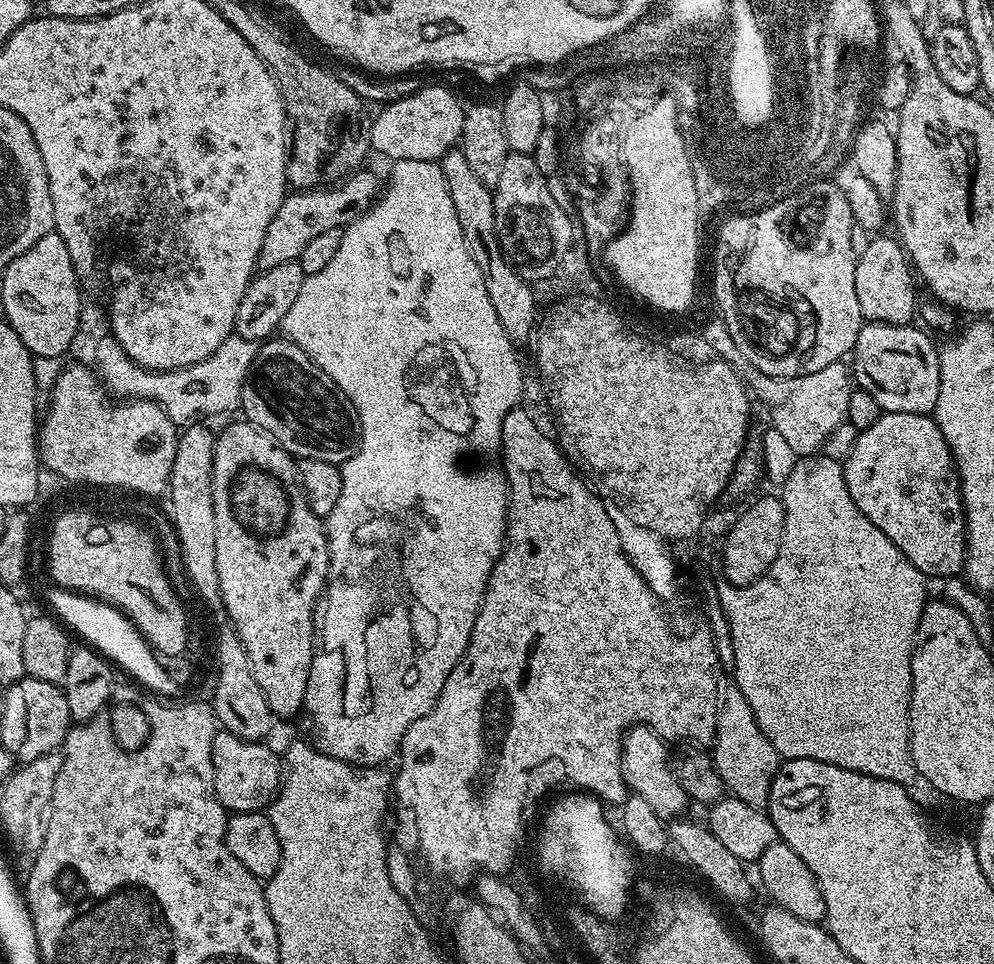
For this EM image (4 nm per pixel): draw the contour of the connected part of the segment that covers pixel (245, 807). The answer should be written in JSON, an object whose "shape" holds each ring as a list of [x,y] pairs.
{"shape":[[[223,730],[217,731],[212,743],[214,791],[218,802],[229,813],[264,812],[280,791],[282,760],[259,740],[243,740]]]}

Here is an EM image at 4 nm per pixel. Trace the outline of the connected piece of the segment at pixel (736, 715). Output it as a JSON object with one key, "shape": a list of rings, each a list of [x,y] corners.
{"shape":[[[735,682],[723,689],[716,719],[716,738],[710,751],[718,774],[722,774],[725,789],[749,806],[767,809],[770,786],[774,782],[774,774],[778,774],[782,757],[774,746],[770,746],[770,738],[762,734],[762,726],[758,726],[758,718],[754,718],[750,702],[746,702]]]}

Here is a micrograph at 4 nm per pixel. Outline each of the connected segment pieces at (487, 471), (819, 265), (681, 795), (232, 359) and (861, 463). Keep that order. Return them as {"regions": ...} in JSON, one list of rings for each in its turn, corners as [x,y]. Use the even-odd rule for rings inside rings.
{"regions":[[[[397,160],[391,167],[392,177],[389,178],[388,184],[386,180],[376,203],[368,211],[362,213],[354,223],[344,228],[342,243],[338,246],[338,251],[334,253],[333,260],[322,270],[318,270],[318,274],[310,274],[304,277],[302,290],[298,290],[298,298],[294,298],[294,306],[290,306],[290,310],[286,310],[286,318],[282,325],[283,335],[296,343],[302,350],[306,350],[306,354],[310,359],[322,370],[326,370],[326,374],[330,374],[330,378],[334,378],[334,382],[338,382],[338,386],[346,394],[346,398],[350,398],[354,410],[358,410],[358,418],[360,419],[360,450],[351,456],[347,462],[339,465],[340,473],[342,474],[342,494],[339,496],[337,504],[334,505],[334,510],[330,510],[330,514],[326,517],[328,548],[330,549],[330,558],[332,559],[332,567],[330,569],[332,577],[329,579],[324,595],[318,604],[318,643],[315,645],[312,654],[310,678],[306,682],[306,698],[304,699],[303,707],[306,716],[308,712],[309,718],[312,719],[312,728],[316,731],[314,747],[330,758],[338,758],[342,762],[357,768],[374,768],[387,765],[389,763],[387,760],[391,756],[393,759],[399,753],[400,743],[406,734],[406,730],[410,730],[410,726],[414,726],[414,722],[418,722],[418,718],[430,714],[430,710],[438,702],[438,694],[442,694],[442,686],[446,686],[446,678],[450,678],[450,670],[454,670],[454,666],[458,666],[458,662],[464,657],[464,651],[470,642],[470,634],[474,630],[476,615],[488,585],[488,579],[498,562],[501,552],[504,551],[504,541],[508,530],[508,475],[504,473],[502,463],[502,445],[500,442],[502,438],[502,422],[506,418],[506,414],[510,414],[510,410],[521,403],[526,373],[524,368],[520,369],[520,360],[516,357],[517,345],[508,337],[508,331],[502,326],[497,312],[494,311],[494,305],[490,302],[490,294],[486,294],[486,282],[482,278],[482,270],[478,266],[478,262],[474,262],[472,251],[468,248],[466,238],[462,234],[462,226],[458,226],[458,214],[454,210],[454,202],[450,198],[450,190],[446,186],[446,178],[442,174],[439,163],[434,160]],[[330,678],[332,678],[332,682],[360,684],[360,688],[368,688],[364,684],[370,684],[370,688],[368,688],[370,692],[368,694],[364,694],[362,690],[356,692],[354,698],[352,698],[354,704],[348,706],[350,714],[356,714],[356,722],[358,720],[366,722],[366,724],[360,724],[360,726],[366,726],[370,730],[368,734],[362,734],[362,730],[354,728],[350,716],[348,718],[346,718],[346,714],[342,716],[342,708],[338,708],[338,712],[334,712],[334,708],[320,708],[320,692],[324,692],[324,682],[330,682]]],[[[816,183],[815,186],[799,187],[796,191],[791,192],[789,196],[784,196],[780,201],[769,204],[768,208],[763,209],[759,216],[751,216],[745,212],[740,214],[740,224],[732,224],[729,220],[719,225],[720,232],[714,240],[714,250],[722,250],[726,262],[730,264],[734,258],[744,256],[744,268],[738,270],[738,276],[744,282],[750,284],[758,284],[762,288],[768,288],[772,292],[778,294],[800,294],[808,300],[798,300],[802,304],[802,308],[806,308],[806,354],[800,354],[800,370],[798,370],[798,358],[792,356],[788,358],[788,362],[774,362],[770,358],[764,358],[760,354],[756,354],[756,350],[746,350],[746,344],[742,342],[742,336],[738,332],[738,316],[734,316],[734,309],[738,307],[738,293],[734,291],[734,286],[738,282],[730,282],[732,278],[728,276],[728,272],[711,273],[712,292],[716,295],[716,304],[720,307],[719,315],[724,318],[726,326],[729,327],[730,337],[734,338],[734,343],[742,350],[742,354],[746,356],[750,365],[757,367],[762,374],[772,375],[778,379],[794,378],[814,374],[815,371],[822,370],[823,367],[830,366],[831,363],[841,362],[851,353],[856,346],[856,339],[860,333],[860,327],[866,322],[862,310],[858,306],[858,294],[854,291],[854,270],[856,269],[856,253],[850,242],[850,230],[852,228],[852,215],[850,214],[850,202],[846,202],[846,194],[842,194],[839,183],[832,186],[824,183]],[[790,206],[790,216],[784,216],[786,210]],[[786,218],[790,220],[790,228],[786,228]],[[786,238],[798,238],[800,242],[796,244],[796,248],[792,248]]],[[[638,724],[624,733],[620,746],[620,769],[625,785],[647,801],[663,821],[672,822],[685,815],[684,807],[689,807],[690,801],[686,790],[682,790],[682,782],[678,782],[673,757],[668,757],[668,748],[669,745],[653,728]]],[[[104,334],[96,344],[94,371],[113,397],[155,400],[173,424],[187,426],[204,418],[200,416],[220,416],[223,412],[240,408],[240,390],[252,368],[256,350],[257,345],[253,341],[233,334],[218,346],[218,350],[214,350],[214,354],[210,354],[210,358],[194,362],[194,366],[155,372],[135,364],[112,335]]],[[[884,412],[878,418],[878,422],[874,422],[874,426],[859,429],[854,442],[854,450],[850,450],[850,454],[842,463],[846,478],[846,490],[850,490],[850,498],[854,498],[854,506],[858,506],[858,510],[862,510],[862,514],[866,514],[866,518],[870,518],[870,522],[874,522],[874,526],[878,526],[878,530],[882,530],[882,534],[886,534],[886,538],[890,538],[890,542],[894,542],[894,546],[898,546],[898,550],[902,550],[902,554],[906,554],[906,558],[924,577],[947,578],[963,573],[964,552],[968,548],[968,535],[964,525],[964,499],[960,493],[960,475],[956,473],[956,463],[952,457],[950,446],[946,442],[946,438],[942,438],[942,430],[938,430],[936,421],[931,415]]]]}

